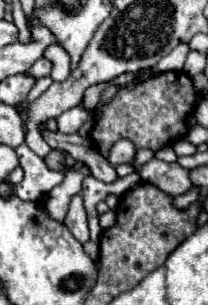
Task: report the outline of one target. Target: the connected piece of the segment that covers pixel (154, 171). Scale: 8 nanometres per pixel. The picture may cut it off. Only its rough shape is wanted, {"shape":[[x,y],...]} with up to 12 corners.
{"shape":[[152,158],[138,174],[170,196],[192,188],[190,172]]}

